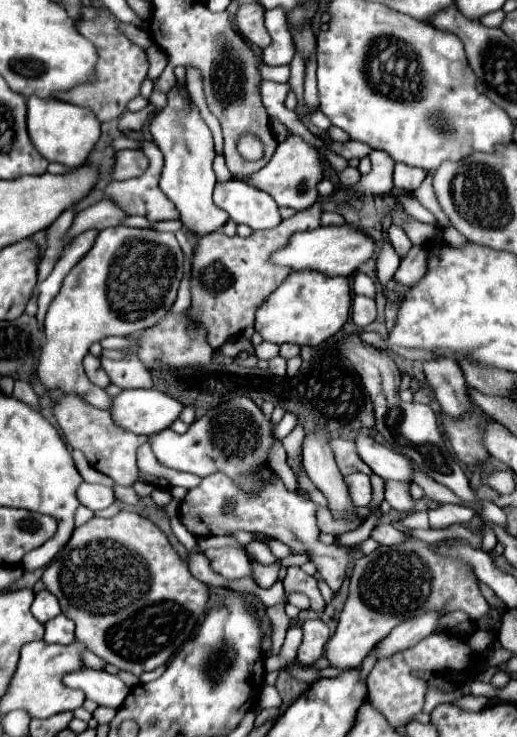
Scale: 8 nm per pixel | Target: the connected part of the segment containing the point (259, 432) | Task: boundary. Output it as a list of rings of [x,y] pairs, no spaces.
[[[233,397],[227,403],[211,409],[205,417],[197,419],[187,433],[179,435],[171,429],[165,429],[149,437],[149,445],[155,457],[165,465],[177,471],[195,473],[199,467],[199,477],[207,477],[215,471],[227,473],[245,491],[255,491],[259,487],[255,473],[257,465],[267,463],[267,449],[273,441],[273,423],[265,419],[261,409],[249,397]]]

